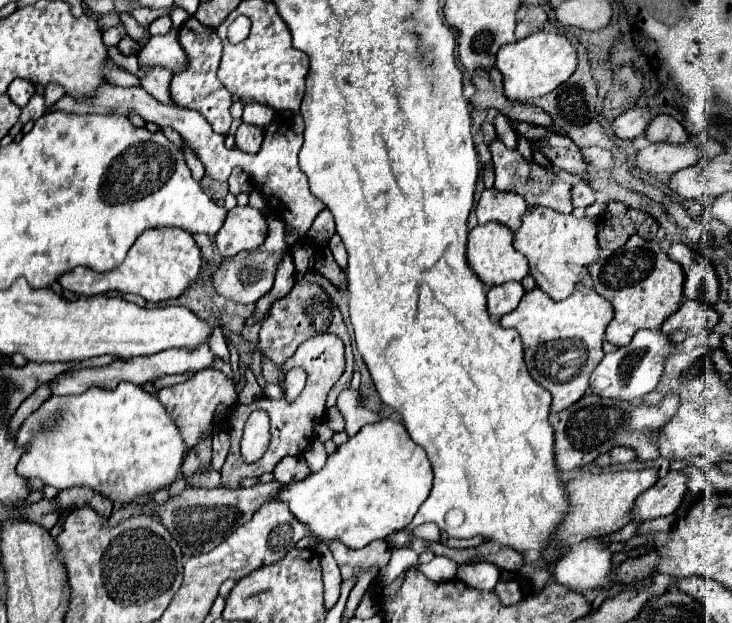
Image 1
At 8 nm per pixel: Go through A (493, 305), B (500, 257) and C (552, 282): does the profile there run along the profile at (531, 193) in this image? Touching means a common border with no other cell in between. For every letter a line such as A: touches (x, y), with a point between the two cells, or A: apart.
A: apart
B: apart
C: touches (551, 208)

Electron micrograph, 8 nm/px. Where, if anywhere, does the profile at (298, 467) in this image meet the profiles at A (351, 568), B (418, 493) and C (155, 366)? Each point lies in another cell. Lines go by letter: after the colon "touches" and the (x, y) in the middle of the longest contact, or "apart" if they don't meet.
A: apart
B: touches (296, 480)
C: apart

